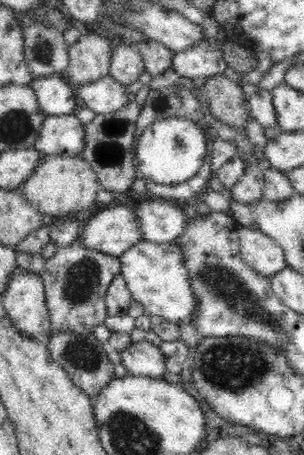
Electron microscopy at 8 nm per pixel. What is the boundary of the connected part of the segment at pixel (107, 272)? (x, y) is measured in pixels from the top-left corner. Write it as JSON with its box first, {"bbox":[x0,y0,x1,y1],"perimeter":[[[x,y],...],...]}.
{"bbox":[40,237,121,336],"perimeter":[[[80,237],[71,245],[58,249],[53,257],[46,260],[43,273],[40,273],[52,329],[83,336],[91,335],[93,328],[104,323],[109,316],[104,297],[113,278],[121,274],[120,269],[119,257],[85,247],[80,242]]]}

